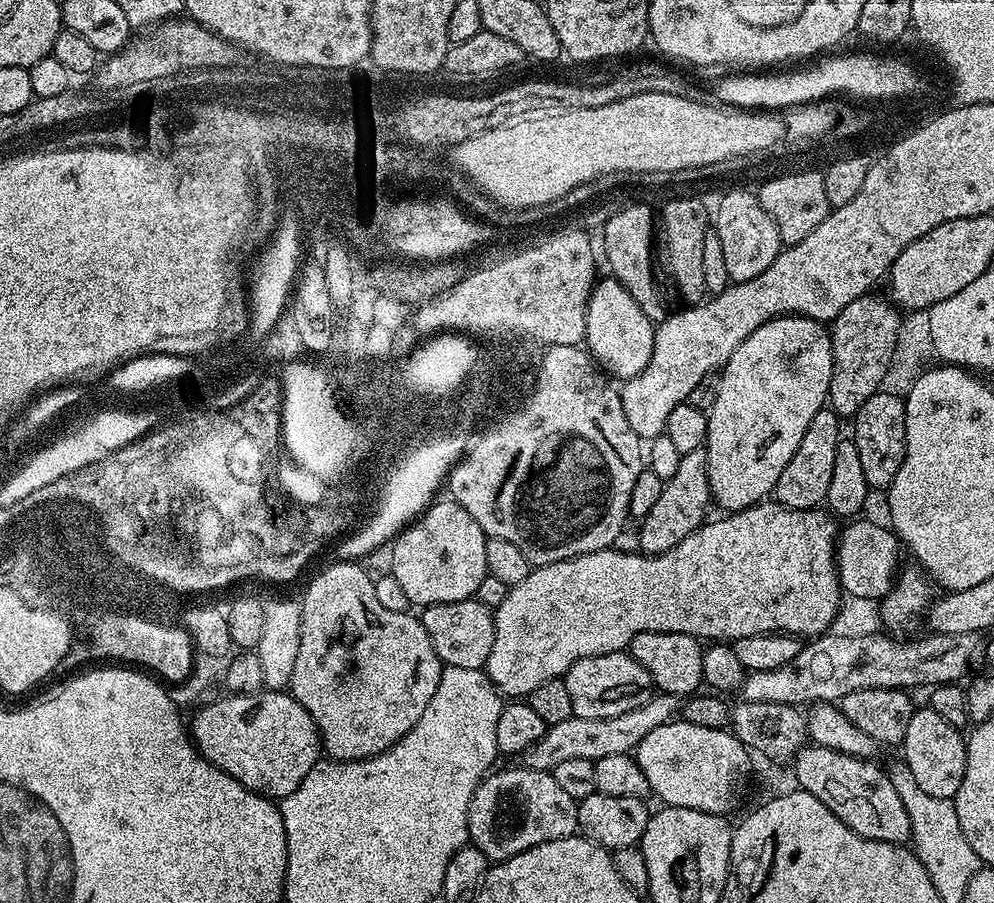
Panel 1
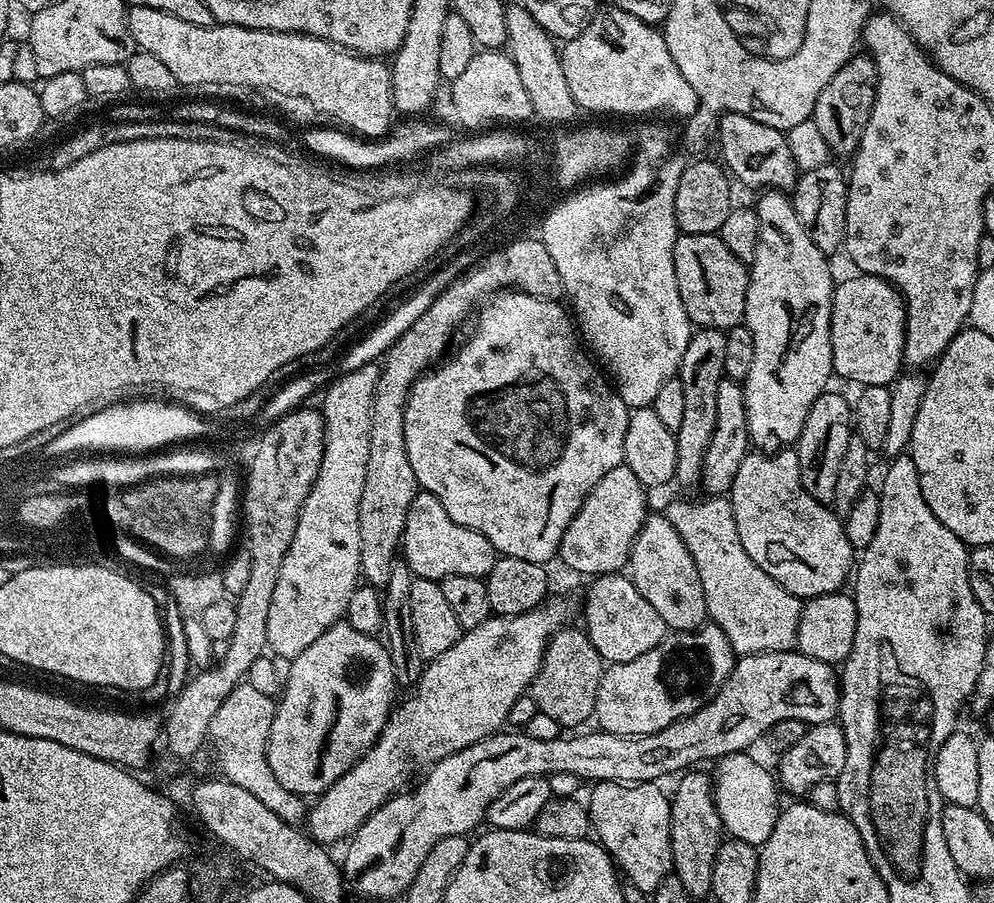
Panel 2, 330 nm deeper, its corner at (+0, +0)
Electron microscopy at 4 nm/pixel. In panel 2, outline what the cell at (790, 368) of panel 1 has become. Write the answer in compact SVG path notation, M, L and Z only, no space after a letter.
M764 190L759 196L760 201L754 204L758 214L758 250L750 261L742 321L754 338L754 362L742 383L751 447L771 454L795 445L802 434L802 426L806 426L810 406L814 406L817 398L829 387L828 379L833 379L830 310L834 279L828 265L829 257L818 250L818 246L810 242L810 234L802 230L802 222L798 222L789 193Z

